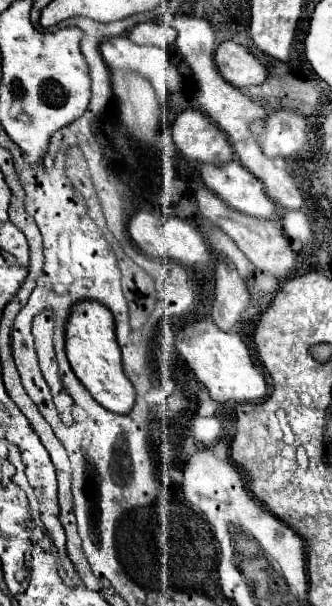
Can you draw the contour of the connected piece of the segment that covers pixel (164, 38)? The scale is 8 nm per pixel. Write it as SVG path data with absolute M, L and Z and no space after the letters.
M146 21L136 25L134 29L128 31L128 37L138 43L138 45L158 45L158 47L168 47L174 43L174 27L156 23L156 21Z

